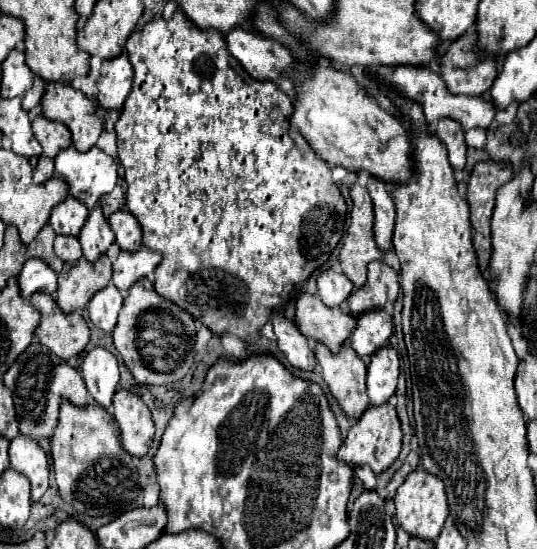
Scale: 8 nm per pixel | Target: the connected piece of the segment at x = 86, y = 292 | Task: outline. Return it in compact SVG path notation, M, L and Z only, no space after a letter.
M101 256L97 264L81 258L77 264L65 264L59 272L59 288L55 300L65 314L83 310L95 292L111 282L111 260Z

